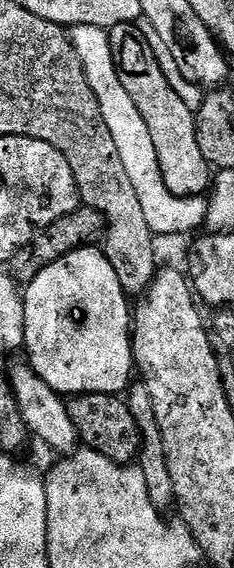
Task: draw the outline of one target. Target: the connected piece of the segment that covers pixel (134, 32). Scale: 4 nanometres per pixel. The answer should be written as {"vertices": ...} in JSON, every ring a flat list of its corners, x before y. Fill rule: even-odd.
{"vertices":[[138,24,117,25,109,30,112,59,116,63,116,71,120,75,120,83,124,83,124,91,132,95,132,103,136,103,136,111,144,118,144,124,152,135,152,144,156,146,156,159,160,159,160,175,164,175,164,187,172,191,172,195,189,199,202,197,212,185,212,167,200,155,200,143,196,143,196,113,184,104,184,99,172,91,168,79,164,79,164,71,160,71,160,63,156,63,156,55,152,55,152,47,144,39]]}

